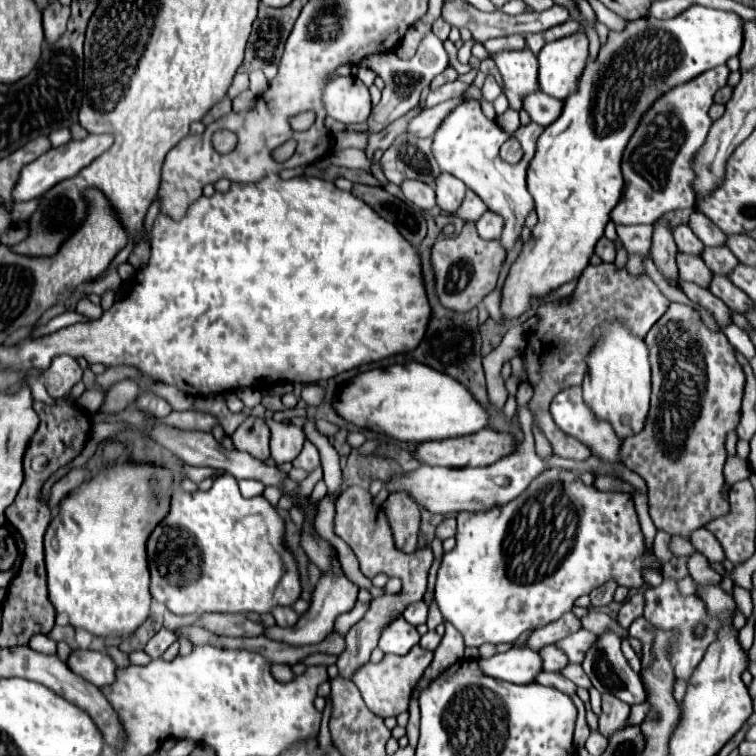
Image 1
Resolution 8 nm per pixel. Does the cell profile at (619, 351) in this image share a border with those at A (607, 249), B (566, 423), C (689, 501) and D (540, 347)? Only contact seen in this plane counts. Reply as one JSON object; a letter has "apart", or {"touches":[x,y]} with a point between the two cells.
{"A":"apart","B":{"touches":[597,416]},"C":{"touches":[650,394]},"D":{"touches":[594,340]}}

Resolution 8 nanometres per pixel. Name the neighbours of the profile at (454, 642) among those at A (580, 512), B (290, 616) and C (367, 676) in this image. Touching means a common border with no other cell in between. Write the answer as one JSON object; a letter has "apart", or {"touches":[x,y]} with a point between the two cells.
{"A":{"touches":[457,630]},"B":"apart","C":{"touches":[428,666]}}

